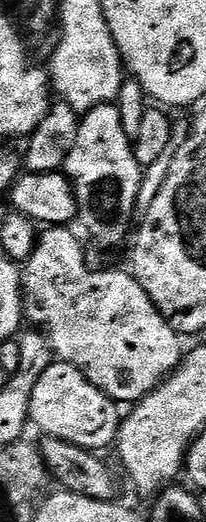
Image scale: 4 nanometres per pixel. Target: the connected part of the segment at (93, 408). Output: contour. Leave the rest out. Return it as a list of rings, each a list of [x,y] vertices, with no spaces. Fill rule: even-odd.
[[[52,362],[45,374],[37,378],[37,386],[33,386],[31,395],[30,423],[40,428],[40,433],[61,438],[79,448],[100,450],[116,443],[119,439],[121,423],[120,405],[106,396],[81,370],[72,364]]]

